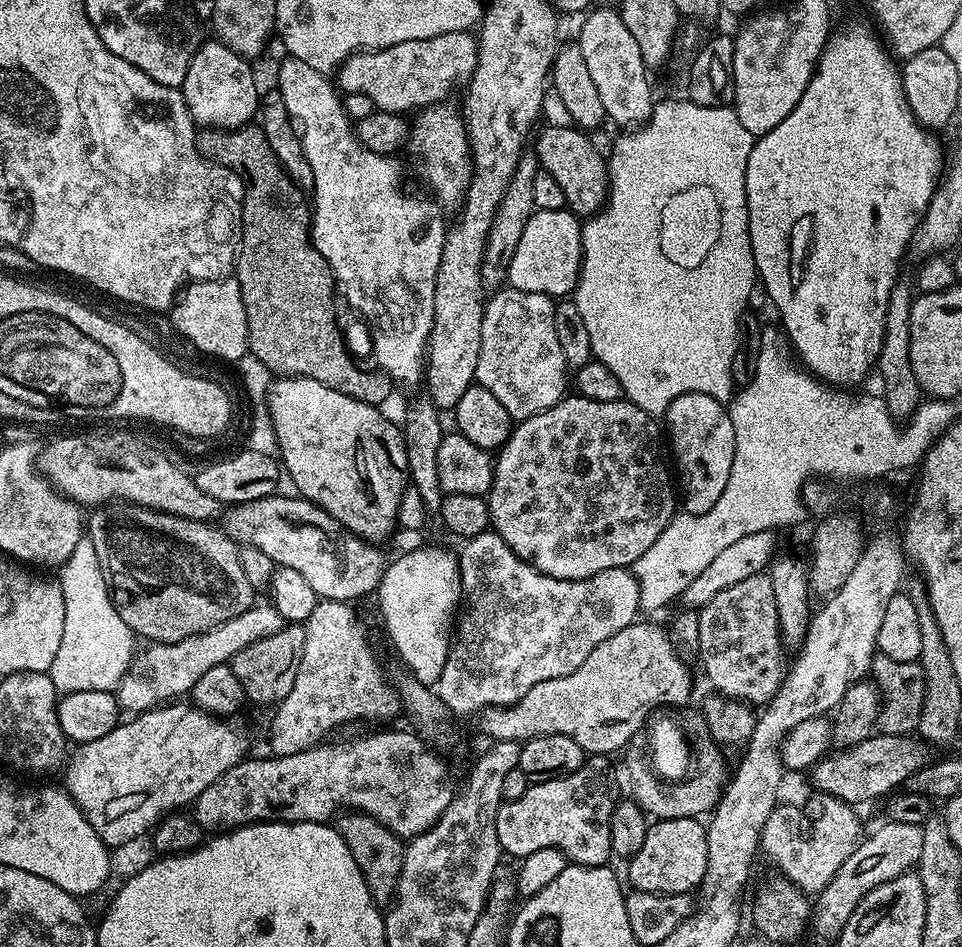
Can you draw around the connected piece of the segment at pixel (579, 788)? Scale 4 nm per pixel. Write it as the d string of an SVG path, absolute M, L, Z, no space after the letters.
M604 754L589 755L574 774L550 782L529 783L522 798L504 800L496 819L501 853L523 858L534 854L534 850L557 848L573 864L595 868L607 865L613 859L610 814L614 814L618 802L616 780L608 760L611 759Z

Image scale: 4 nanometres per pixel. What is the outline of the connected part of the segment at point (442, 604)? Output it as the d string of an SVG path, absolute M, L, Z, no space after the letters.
M416 548L396 561L389 563L380 579L378 597L380 596L380 616L384 619L384 628L388 631L388 640L394 651L400 655L407 671L417 680L435 682L446 666L448 648L452 644L454 625L458 619L458 605L462 600L460 590L460 561L451 556L444 548Z

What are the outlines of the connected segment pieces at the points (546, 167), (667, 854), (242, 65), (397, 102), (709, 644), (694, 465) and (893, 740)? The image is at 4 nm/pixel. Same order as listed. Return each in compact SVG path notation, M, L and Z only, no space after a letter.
M544 126L536 140L534 153L539 167L555 178L566 194L566 205L581 218L591 218L608 198L608 166L605 153L594 146L591 135L575 126Z
M687 816L686 818L670 818L669 820L656 820L649 823L648 833L646 839L642 841L642 846L638 850L638 854L634 854L628 861L628 880L632 883L631 887L637 892L661 892L663 896L670 894L678 894L679 892L688 894L693 890L691 888L699 889L704 883L704 875L706 874L706 866L708 865L708 830L697 817Z
M215 38L210 42L201 43L190 62L190 70L186 70L184 79L184 101L190 110L193 120L201 129L205 128L243 128L253 123L262 103L262 92L256 89L256 76L252 73L253 66L247 59L239 56Z
M471 31L438 34L434 38L418 38L410 42L398 42L394 46L377 48L370 52L354 52L347 56L335 73L334 80L341 93L366 94L372 100L373 109L381 112L411 113L449 99L456 87L467 85L476 70L479 58L478 40Z
M768 575L745 578L730 590L714 594L699 613L698 657L705 678L716 687L713 689L753 706L770 703L788 675L790 660L784 657L786 645L780 638L778 606L774 606L774 586Z
M684 394L678 398L674 398L674 402L668 404L666 413L666 421L668 420L668 428L666 424L666 432L672 435L672 452L676 455L676 468L678 473L678 484L684 487L684 496L682 492L682 508L683 511L690 514L702 514L706 510L710 510L710 506L714 506L714 502L718 502L719 496L726 486L728 471L731 468L732 450L735 446L734 428L731 425L731 416L728 408L723 403L714 398L710 398L708 394Z
M874 734L854 746L824 756L812 765L810 775L817 793L837 796L846 804L861 806L867 800L876 800L895 793L919 768L929 763L929 749L915 735L886 736Z

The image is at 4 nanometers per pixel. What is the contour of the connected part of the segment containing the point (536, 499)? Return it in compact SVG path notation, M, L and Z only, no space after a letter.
M579 394L565 395L563 400L550 406L550 410L519 421L512 429L512 436L494 456L494 478L486 497L492 519L491 531L497 532L502 542L506 542L506 546L510 546L514 554L518 554L518 558L522 558L527 564L534 566L550 578L585 580L594 574L602 574L606 570L631 569L634 561L642 558L642 554L646 554L646 550L654 546L658 534L666 530L666 526L678 511L678 496L677 493L676 496L672 493L674 476L670 468L670 473L668 473L668 468L664 465L664 456L660 453L662 428L661 425L659 428L656 424L659 423L650 414L646 414L646 410L634 406L626 399L621 398L614 402L594 402L594 398L586 398Z

